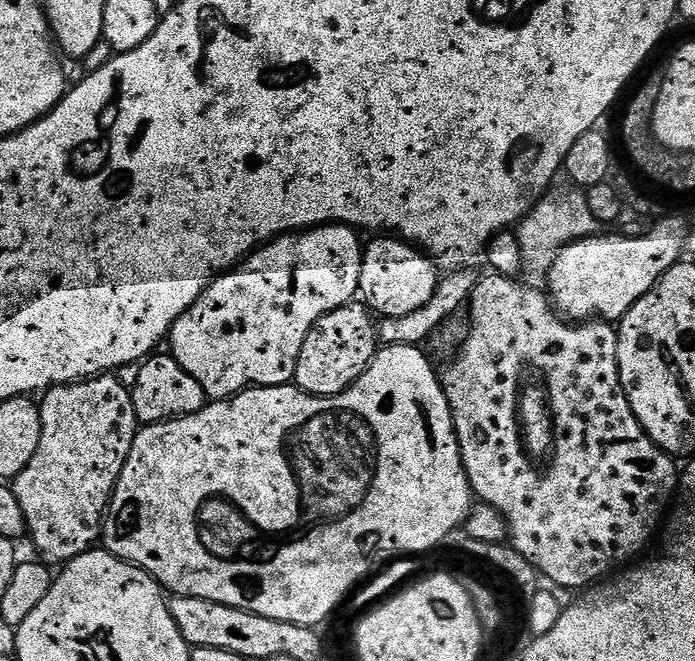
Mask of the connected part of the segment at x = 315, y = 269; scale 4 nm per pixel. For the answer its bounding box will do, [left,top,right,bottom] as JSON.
[170,224,362,400]

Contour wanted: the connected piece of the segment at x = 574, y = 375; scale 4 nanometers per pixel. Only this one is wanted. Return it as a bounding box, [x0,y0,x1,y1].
[439,274,678,590]

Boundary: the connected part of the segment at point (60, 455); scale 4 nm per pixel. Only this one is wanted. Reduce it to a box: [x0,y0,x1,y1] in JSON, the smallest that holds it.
[11,374,138,566]

